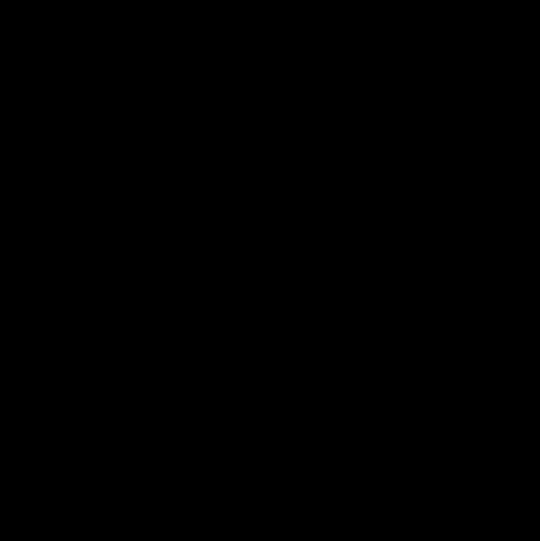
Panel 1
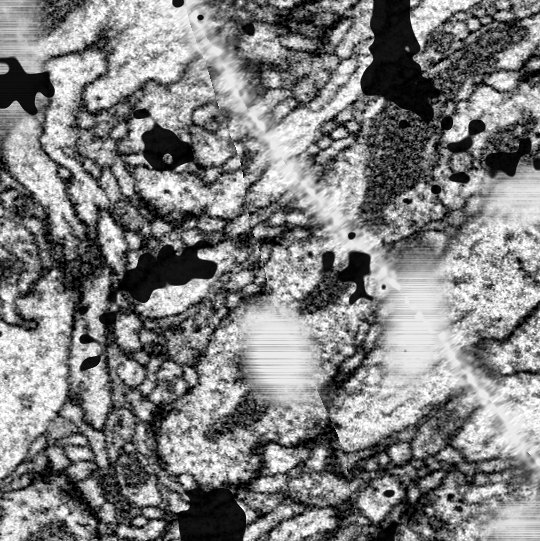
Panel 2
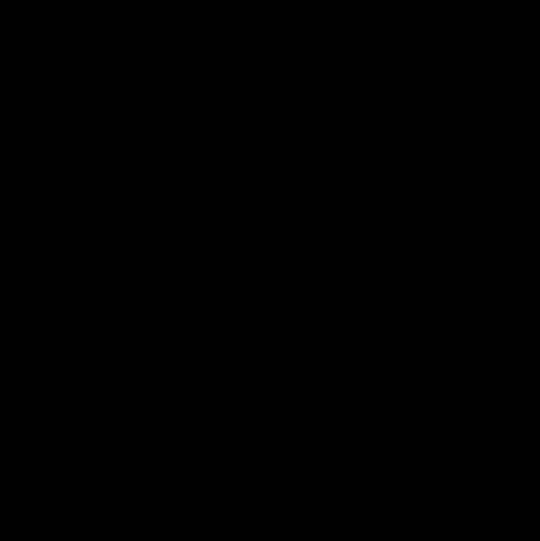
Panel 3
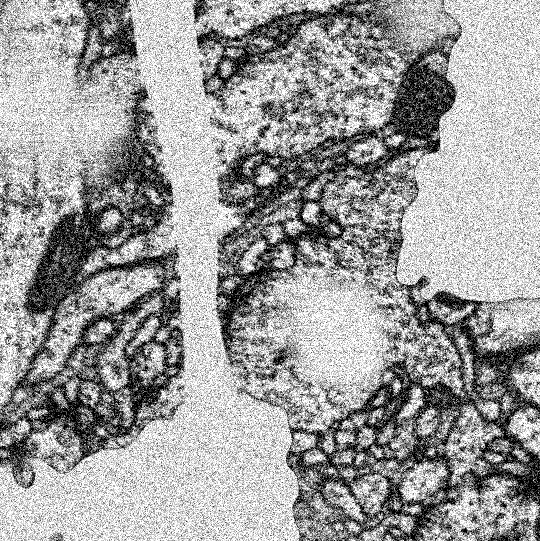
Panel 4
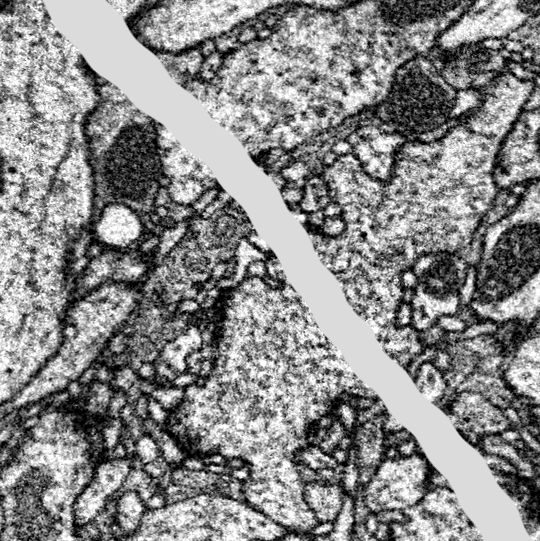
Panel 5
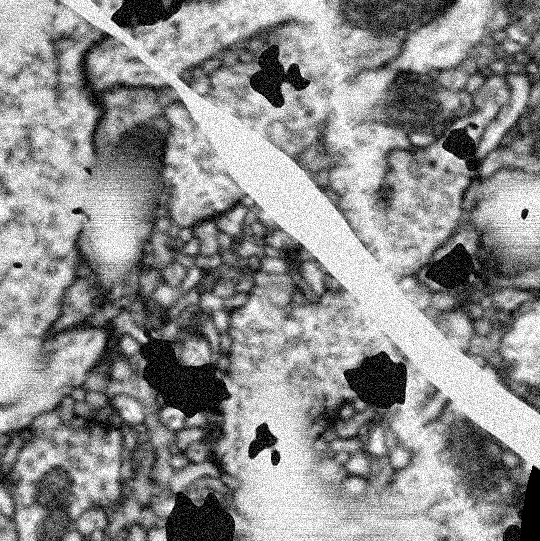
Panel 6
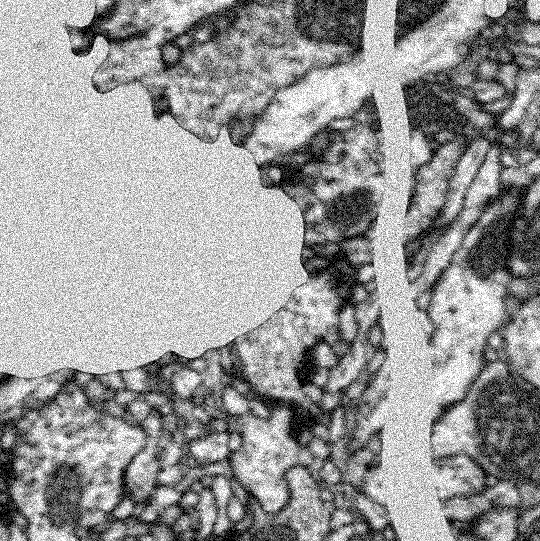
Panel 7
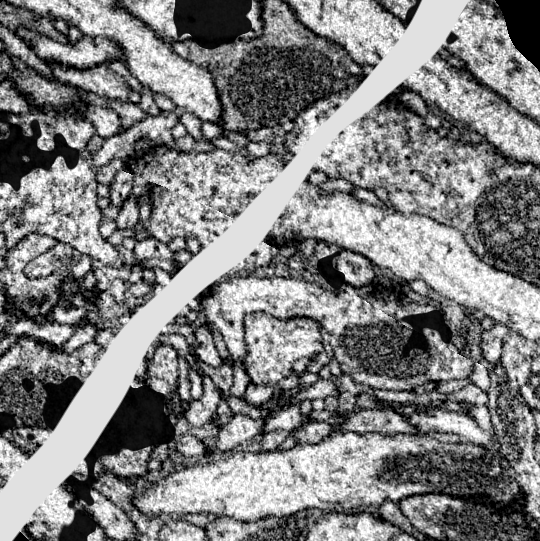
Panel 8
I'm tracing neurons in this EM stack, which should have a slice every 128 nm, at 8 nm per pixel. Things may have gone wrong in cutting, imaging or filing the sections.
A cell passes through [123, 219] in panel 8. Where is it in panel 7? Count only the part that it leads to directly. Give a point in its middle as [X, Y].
[137, 381]

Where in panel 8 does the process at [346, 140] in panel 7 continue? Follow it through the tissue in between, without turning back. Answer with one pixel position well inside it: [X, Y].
[395, 346]

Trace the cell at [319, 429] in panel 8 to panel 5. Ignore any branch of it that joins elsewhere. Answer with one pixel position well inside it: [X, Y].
[429, 387]

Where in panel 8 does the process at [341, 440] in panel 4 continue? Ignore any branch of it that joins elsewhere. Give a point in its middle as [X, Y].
[191, 447]

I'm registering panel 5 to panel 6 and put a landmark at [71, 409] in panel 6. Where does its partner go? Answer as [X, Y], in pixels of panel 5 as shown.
[70, 393]

